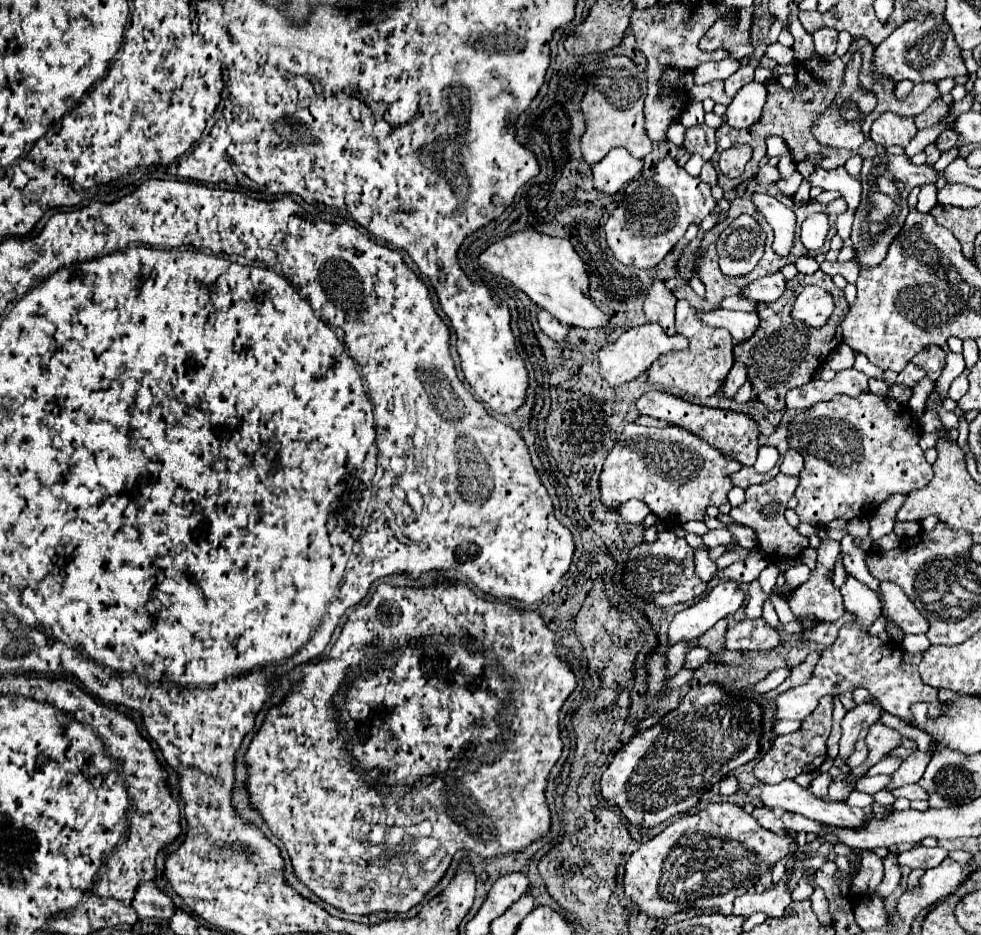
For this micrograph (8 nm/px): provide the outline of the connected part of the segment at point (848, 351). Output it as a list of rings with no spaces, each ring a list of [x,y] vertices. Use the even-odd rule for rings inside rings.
[[[840,344],[840,346],[838,346],[838,348],[828,356],[826,364],[828,364],[828,366],[832,366],[832,370],[834,370],[834,372],[838,372],[838,370],[852,368],[854,360],[856,360],[854,350],[852,350],[850,346],[846,346],[846,344]]]

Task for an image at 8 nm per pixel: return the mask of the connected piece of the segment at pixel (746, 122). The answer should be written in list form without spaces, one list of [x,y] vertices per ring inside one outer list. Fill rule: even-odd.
[[[750,82],[746,84],[732,100],[726,112],[726,124],[742,130],[750,128],[760,120],[762,106],[766,102],[766,86],[760,82]]]

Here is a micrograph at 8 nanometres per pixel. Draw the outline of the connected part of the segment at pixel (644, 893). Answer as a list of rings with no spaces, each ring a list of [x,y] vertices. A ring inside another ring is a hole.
[[[708,804],[692,816],[678,818],[630,856],[626,862],[624,892],[640,912],[656,918],[694,906],[718,908],[722,914],[732,914],[734,898],[744,894],[752,880],[770,872],[770,866],[788,854],[790,842],[790,836],[776,836],[758,826],[736,804]],[[696,858],[710,858],[712,864],[700,866],[700,872],[696,872]]]

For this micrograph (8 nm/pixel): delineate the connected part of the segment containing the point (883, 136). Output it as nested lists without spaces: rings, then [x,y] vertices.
[[[882,114],[870,130],[870,138],[876,144],[882,144],[884,148],[898,144],[898,146],[908,146],[908,142],[916,136],[916,126],[914,126],[914,118],[902,118],[896,114]]]

